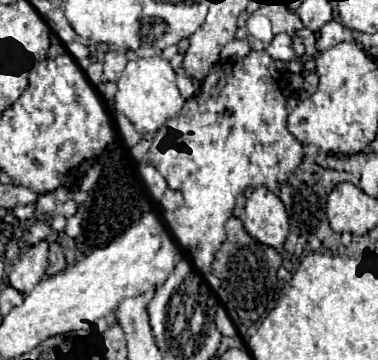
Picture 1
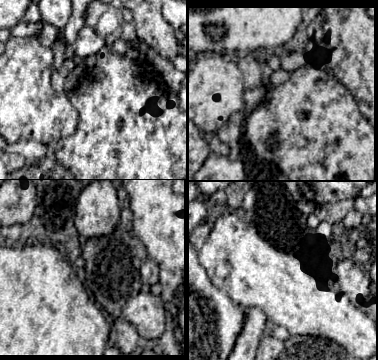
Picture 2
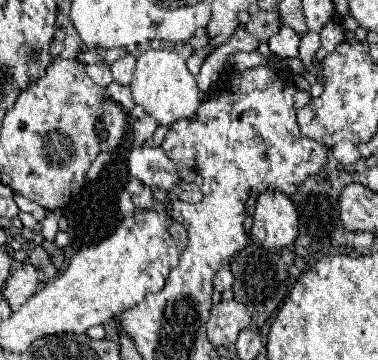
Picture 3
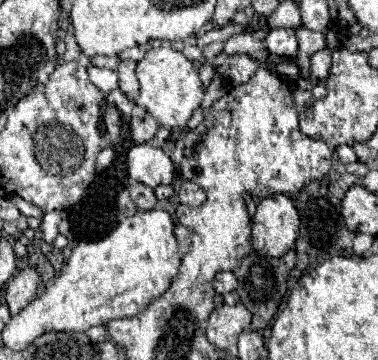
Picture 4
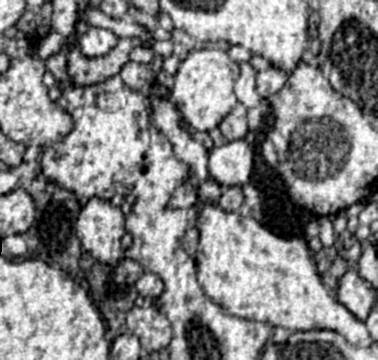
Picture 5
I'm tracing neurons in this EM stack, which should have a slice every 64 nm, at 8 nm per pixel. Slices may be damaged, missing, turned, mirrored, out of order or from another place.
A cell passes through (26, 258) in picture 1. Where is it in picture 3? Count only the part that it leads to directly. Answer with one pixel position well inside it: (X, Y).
(24, 281)

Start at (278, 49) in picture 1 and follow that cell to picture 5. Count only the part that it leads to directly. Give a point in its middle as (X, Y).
(96, 42)

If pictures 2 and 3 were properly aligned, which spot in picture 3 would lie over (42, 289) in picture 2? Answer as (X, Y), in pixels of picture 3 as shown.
(330, 295)

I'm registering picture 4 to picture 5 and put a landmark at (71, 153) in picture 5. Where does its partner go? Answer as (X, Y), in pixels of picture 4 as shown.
(306, 153)

